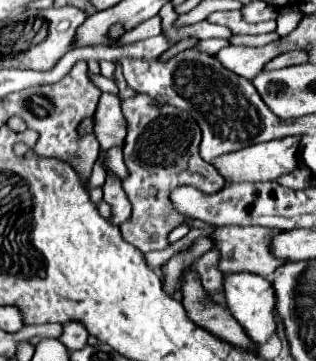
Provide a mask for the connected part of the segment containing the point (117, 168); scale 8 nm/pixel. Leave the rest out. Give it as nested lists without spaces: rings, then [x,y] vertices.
[[[122,145],[112,147],[106,151],[106,169],[118,177],[120,181],[124,181],[124,177],[128,177],[128,167],[124,165],[124,155],[122,155]]]

